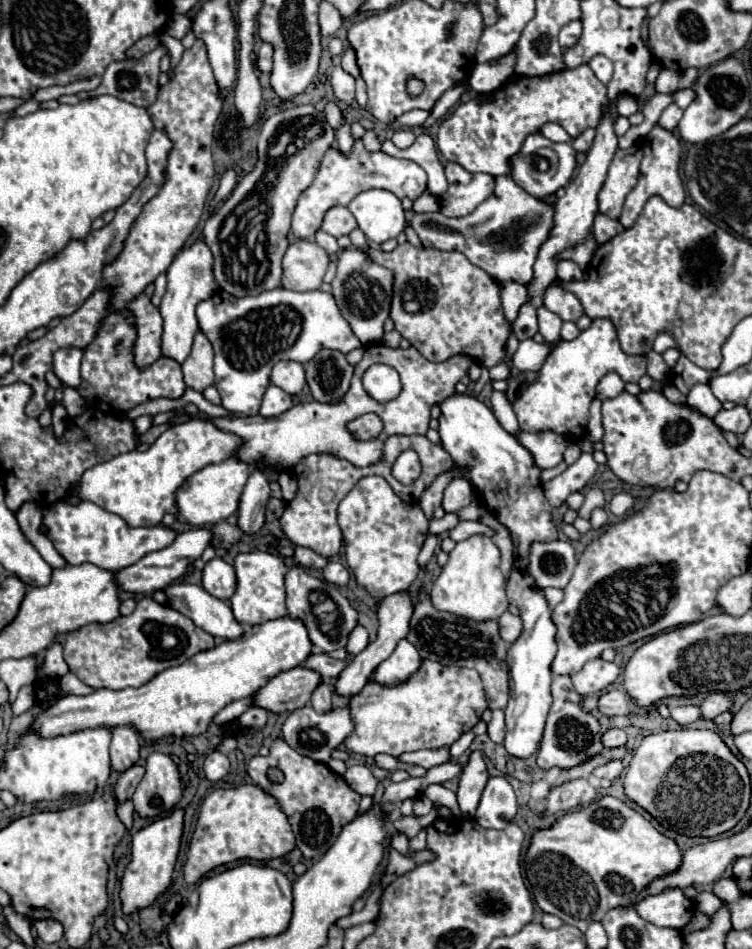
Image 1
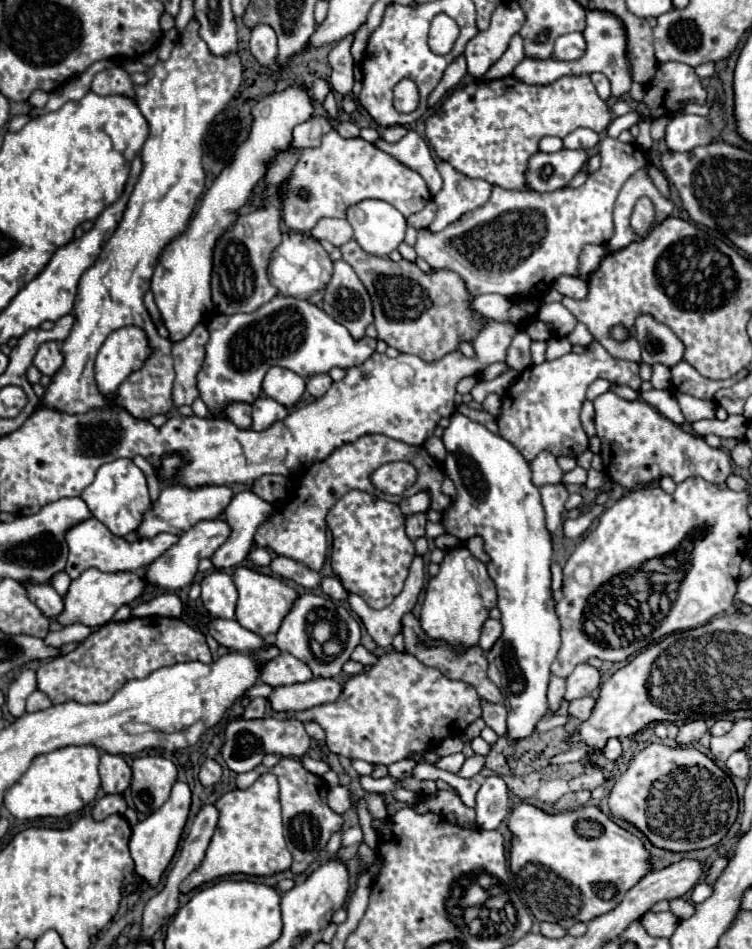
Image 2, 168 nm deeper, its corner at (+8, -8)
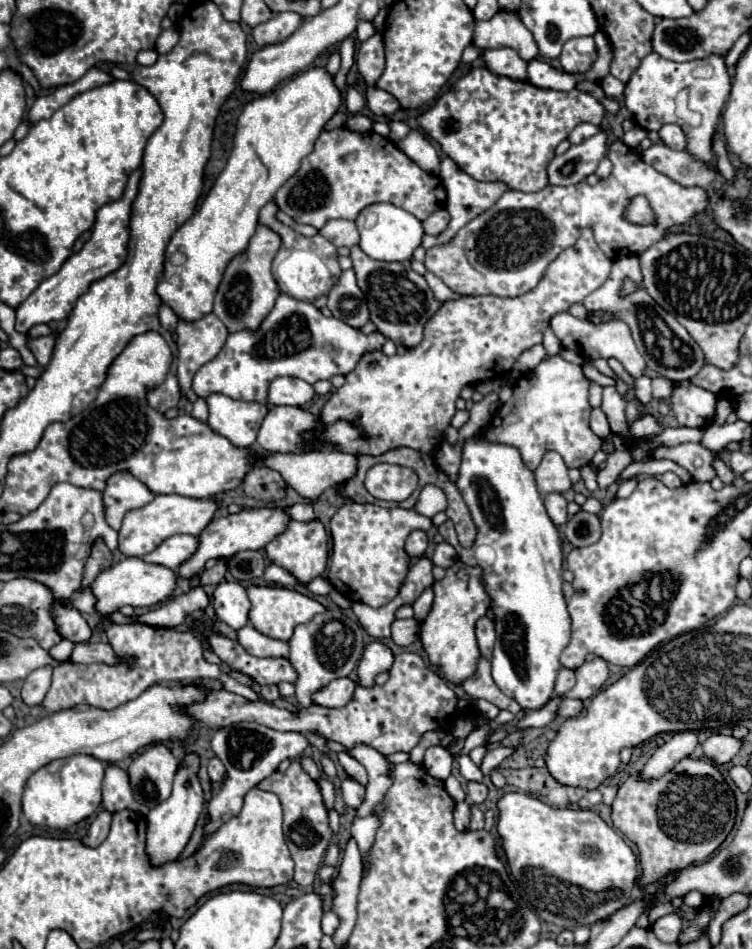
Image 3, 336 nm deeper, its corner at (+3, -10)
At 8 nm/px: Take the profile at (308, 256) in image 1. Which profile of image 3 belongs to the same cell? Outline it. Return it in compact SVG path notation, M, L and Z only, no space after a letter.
M268 202L262 210L260 210L260 224L270 226L280 238L282 238L282 246L276 254L276 260L272 264L272 274L274 280L280 286L280 292L296 298L296 300L316 300L320 296L326 296L330 292L330 288L338 282L340 278L340 266L338 266L338 254L332 242L328 242L324 236L316 234L312 238L298 234L296 230L292 230L290 226L278 222L272 212L276 212L278 206L274 202Z

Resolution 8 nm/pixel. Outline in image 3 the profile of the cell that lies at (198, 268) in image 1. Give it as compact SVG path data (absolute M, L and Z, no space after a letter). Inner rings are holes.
M310 68L310 70L294 76L286 84L278 86L270 94L260 96L260 98L252 100L250 104L246 104L244 112L238 118L236 136L234 136L234 150L228 158L224 172L216 178L212 190L208 192L208 196L200 204L198 212L184 226L180 226L176 230L176 234L172 236L172 240L166 248L164 276L162 276L156 292L162 298L162 302L174 310L174 314L180 320L196 322L212 312L214 296L216 296L220 278L224 274L224 266L236 254L240 254L240 250L244 250L244 246L248 246L248 240L252 238L252 234L258 226L260 208L264 204L268 204L274 198L276 190L288 178L292 178L296 174L296 170L300 168L300 160L312 152L314 140L318 138L324 124L332 118L332 114L338 110L340 104L342 104L342 96L340 96L338 88L334 86L332 76L324 68ZM176 252L180 252L184 256L184 262L178 266L174 266L170 262L170 256Z

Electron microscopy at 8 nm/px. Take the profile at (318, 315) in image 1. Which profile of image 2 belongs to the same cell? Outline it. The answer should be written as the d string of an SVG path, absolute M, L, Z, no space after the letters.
M277 294L251 314L213 316L207 328L211 338L207 342L203 368L197 374L197 388L213 416L219 416L227 402L253 404L261 396L261 382L271 366L289 368L309 378L327 374L331 368L359 366L375 352L377 344L377 340L369 336L355 340L343 324L329 318L315 304L283 294Z

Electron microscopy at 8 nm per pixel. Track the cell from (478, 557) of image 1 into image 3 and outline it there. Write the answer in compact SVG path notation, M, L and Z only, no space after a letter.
M460 560L446 570L446 576L440 582L434 582L434 604L426 620L422 622L420 640L432 664L444 670L446 680L460 684L464 678L470 678L476 672L480 658L476 642L476 622L486 616L490 608L490 596L482 584L482 568L466 566Z

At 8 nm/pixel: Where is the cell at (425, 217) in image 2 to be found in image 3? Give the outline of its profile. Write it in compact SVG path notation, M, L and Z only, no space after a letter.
M440 208L440 210L436 210L434 214L430 214L430 216L422 222L422 226L424 226L424 232L426 232L426 234L440 234L440 232L448 226L448 222L450 222L448 210L446 210L446 208Z

